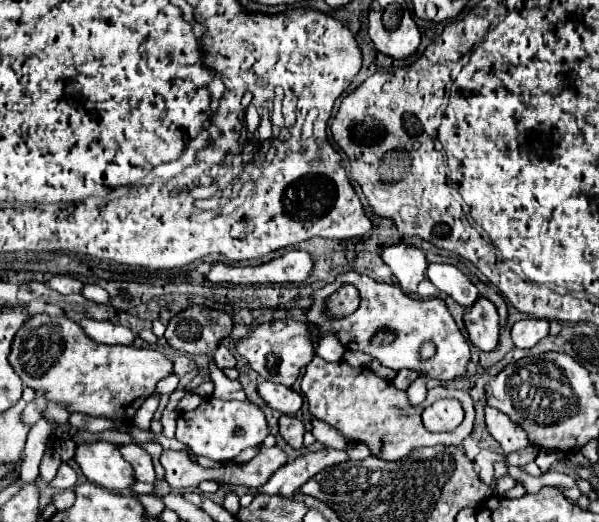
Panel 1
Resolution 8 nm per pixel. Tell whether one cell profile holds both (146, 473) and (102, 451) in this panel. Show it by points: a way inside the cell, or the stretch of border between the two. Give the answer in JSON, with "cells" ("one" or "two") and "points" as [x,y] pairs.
{"cells":"two","points":[[119,448],[119,452],[123,455],[123,458],[132,466],[132,471],[135,473],[136,481]]}

